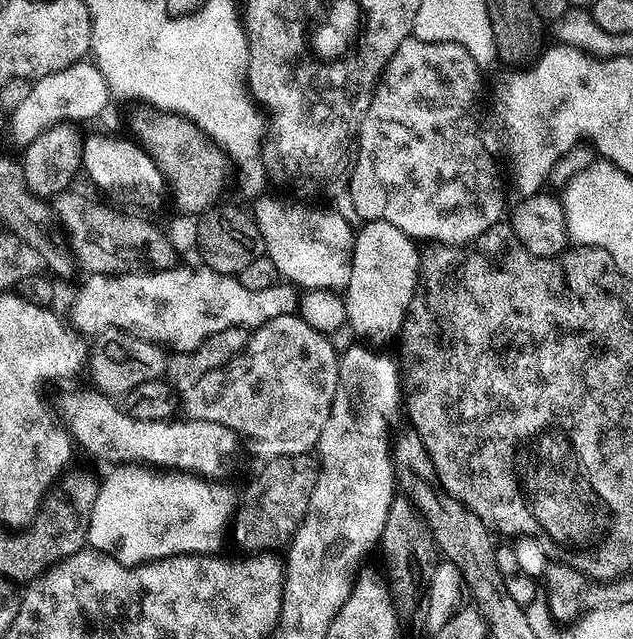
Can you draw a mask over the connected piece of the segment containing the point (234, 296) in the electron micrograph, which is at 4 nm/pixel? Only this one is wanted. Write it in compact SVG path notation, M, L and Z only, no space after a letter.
M179 264L174 270L91 274L70 303L70 325L84 336L130 332L151 342L158 342L168 351L184 354L196 350L202 342L209 340L209 336L225 332L225 328L258 328L277 316L296 313L299 294L296 287L290 284L252 292L239 282L238 277L210 268L202 269L190 270Z

